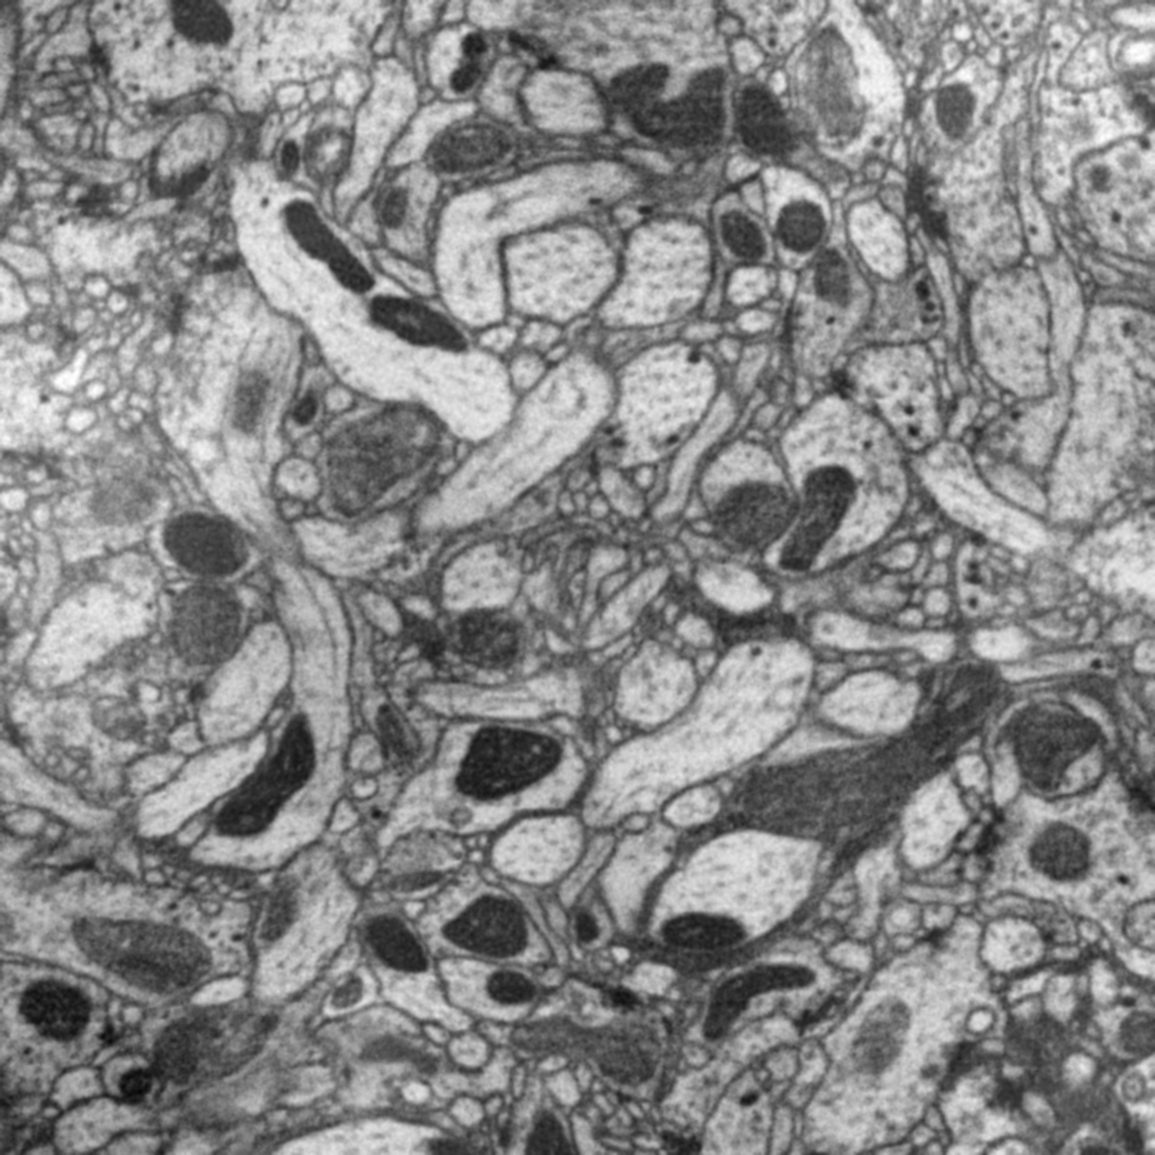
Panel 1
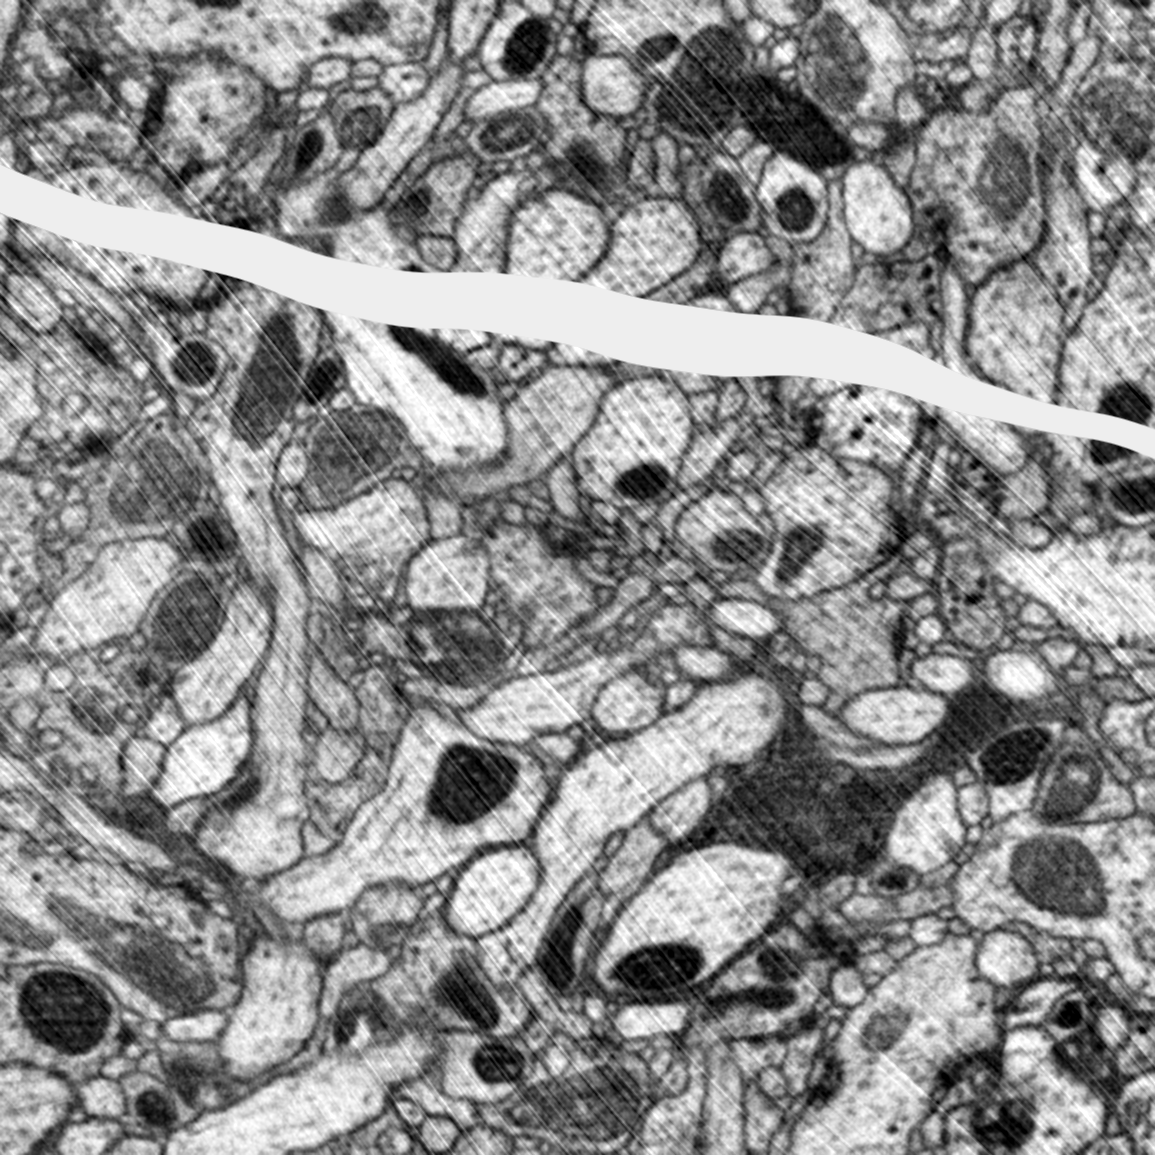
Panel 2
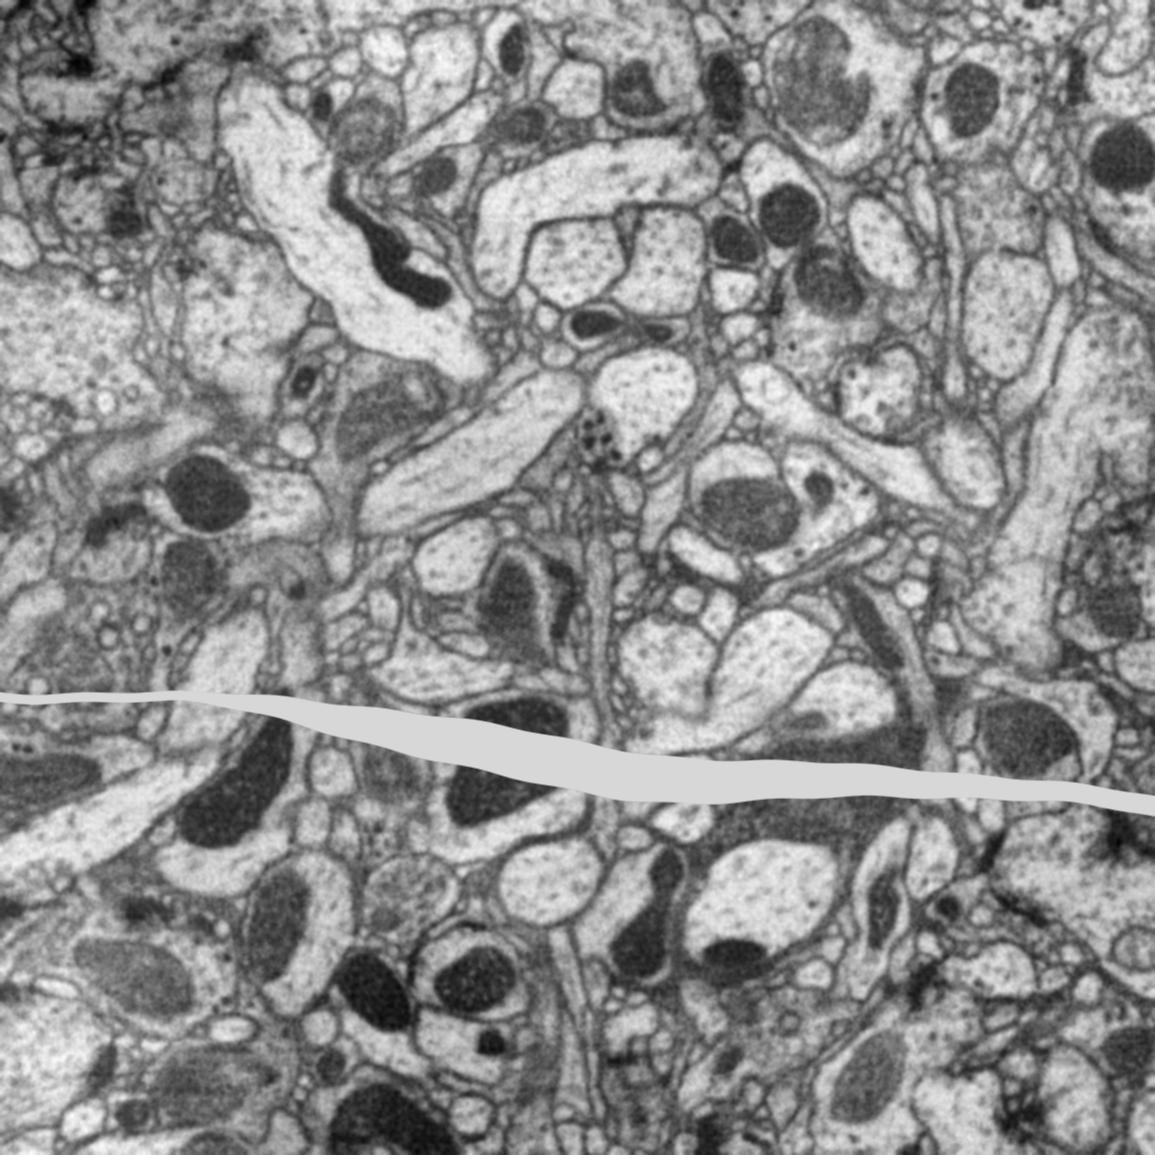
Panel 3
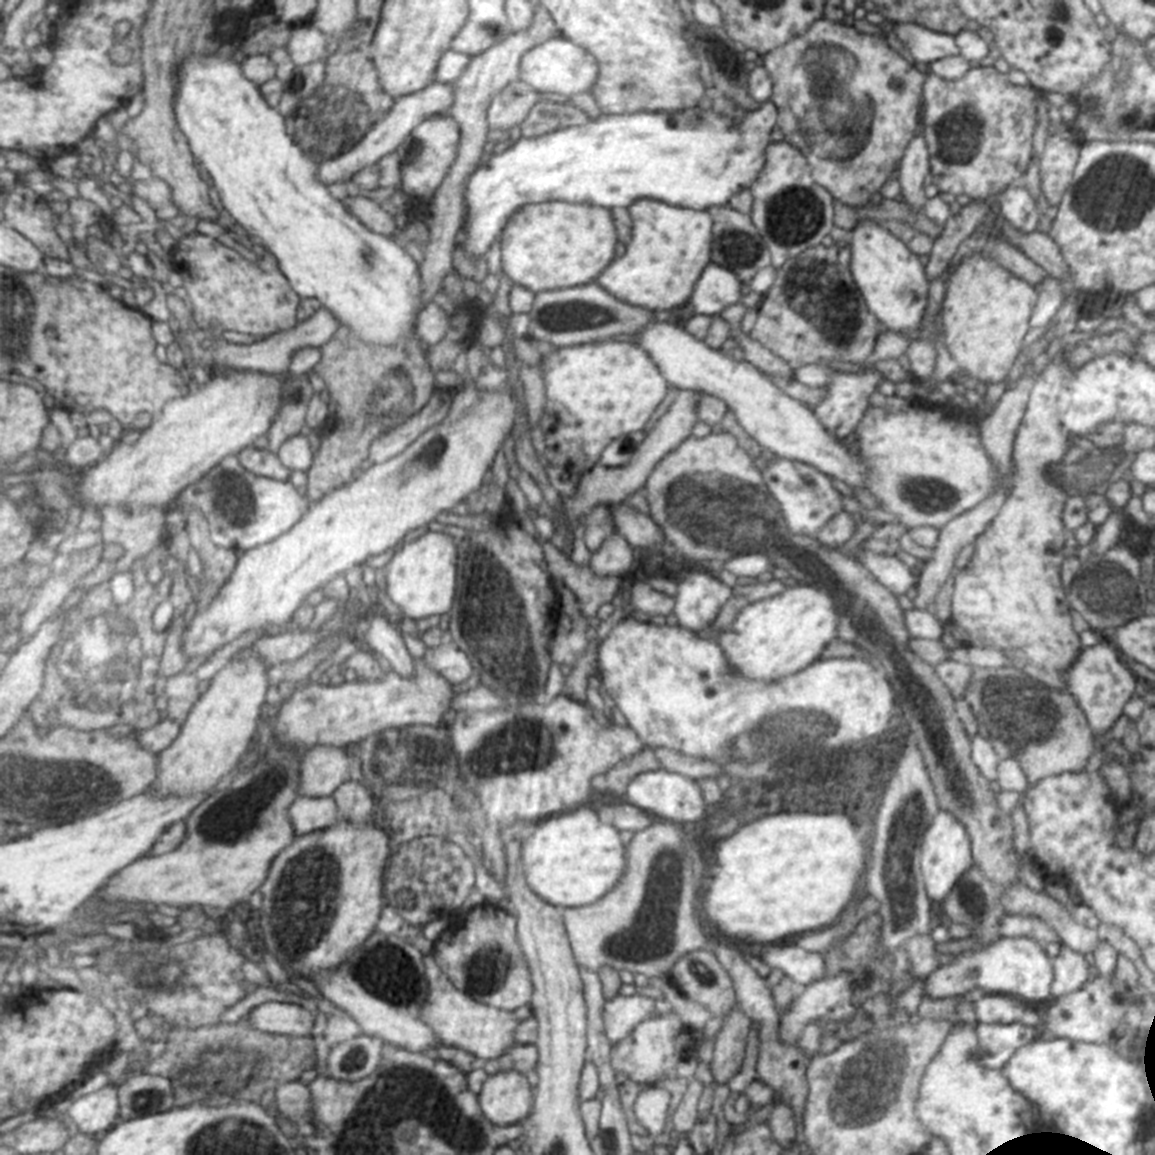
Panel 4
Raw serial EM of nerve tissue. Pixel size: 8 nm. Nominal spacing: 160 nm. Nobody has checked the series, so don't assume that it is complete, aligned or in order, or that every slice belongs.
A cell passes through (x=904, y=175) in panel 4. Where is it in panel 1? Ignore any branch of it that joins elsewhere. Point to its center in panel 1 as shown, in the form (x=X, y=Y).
(x=939, y=266)

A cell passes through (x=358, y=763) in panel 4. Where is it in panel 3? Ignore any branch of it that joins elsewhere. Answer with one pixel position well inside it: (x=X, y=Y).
(x=332, y=773)

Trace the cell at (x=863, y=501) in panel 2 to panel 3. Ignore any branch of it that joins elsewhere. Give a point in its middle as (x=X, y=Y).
(x=831, y=500)

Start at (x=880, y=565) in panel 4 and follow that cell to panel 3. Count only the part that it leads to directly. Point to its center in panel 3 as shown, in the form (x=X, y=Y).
(x=911, y=593)

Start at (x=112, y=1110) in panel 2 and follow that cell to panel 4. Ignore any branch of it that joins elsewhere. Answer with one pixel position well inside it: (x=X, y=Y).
(x=95, y=1113)

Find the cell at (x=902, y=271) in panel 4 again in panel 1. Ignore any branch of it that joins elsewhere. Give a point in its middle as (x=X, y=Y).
(x=880, y=238)

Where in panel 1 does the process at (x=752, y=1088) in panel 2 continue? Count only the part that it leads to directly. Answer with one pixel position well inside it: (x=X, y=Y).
(x=781, y=1134)

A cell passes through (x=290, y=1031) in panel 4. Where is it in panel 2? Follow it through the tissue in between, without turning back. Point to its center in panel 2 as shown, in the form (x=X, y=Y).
(x=211, y=1024)

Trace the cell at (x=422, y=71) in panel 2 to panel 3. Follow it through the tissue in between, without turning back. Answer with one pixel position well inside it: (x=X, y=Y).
(x=386, y=49)

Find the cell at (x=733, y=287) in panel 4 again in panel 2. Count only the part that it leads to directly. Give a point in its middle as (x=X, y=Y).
(x=743, y=255)

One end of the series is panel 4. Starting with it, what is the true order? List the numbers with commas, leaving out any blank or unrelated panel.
4, 3, 1, 2

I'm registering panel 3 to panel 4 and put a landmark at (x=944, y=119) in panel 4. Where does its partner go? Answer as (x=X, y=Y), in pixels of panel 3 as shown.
(x=944, y=94)

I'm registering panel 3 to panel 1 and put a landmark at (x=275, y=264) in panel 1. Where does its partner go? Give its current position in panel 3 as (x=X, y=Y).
(x=297, y=227)

